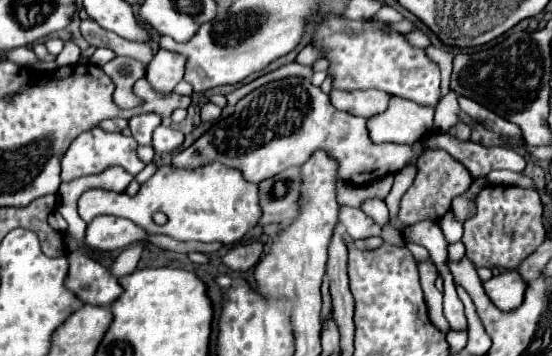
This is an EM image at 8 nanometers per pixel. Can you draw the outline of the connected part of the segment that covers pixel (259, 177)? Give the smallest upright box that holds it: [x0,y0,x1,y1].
[173,77,525,185]

